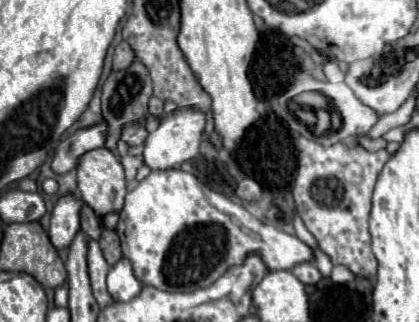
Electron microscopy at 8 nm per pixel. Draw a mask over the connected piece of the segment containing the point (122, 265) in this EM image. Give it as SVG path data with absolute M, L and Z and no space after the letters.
M120 259L110 269L108 279L106 279L106 285L108 285L108 293L112 295L114 301L130 301L142 289L142 283L134 277L132 265L130 265L128 259Z

